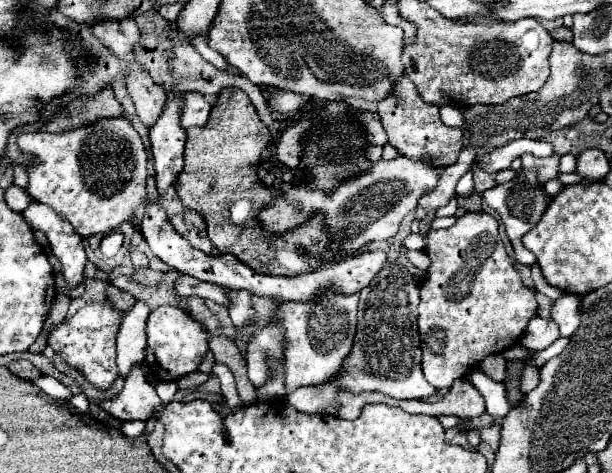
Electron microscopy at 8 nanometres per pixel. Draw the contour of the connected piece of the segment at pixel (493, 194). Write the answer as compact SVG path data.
M518 170L518 176L516 176L516 178L512 178L510 182L506 182L506 184L502 184L502 186L494 186L492 190L486 190L486 192L482 194L482 198L486 200L488 206L492 206L492 208L500 214L500 218L502 218L502 222L504 222L504 226L506 226L506 234L508 234L512 246L514 246L514 258L516 258L516 262L532 266L532 264L536 262L536 258L534 258L534 254L532 254L530 250L526 250L526 248L522 246L522 240L520 240L520 238L522 238L530 228L534 228L534 224L540 220L540 216L544 214L544 210L546 210L546 206L548 206L544 192L538 190L536 174L534 174L534 172Z

